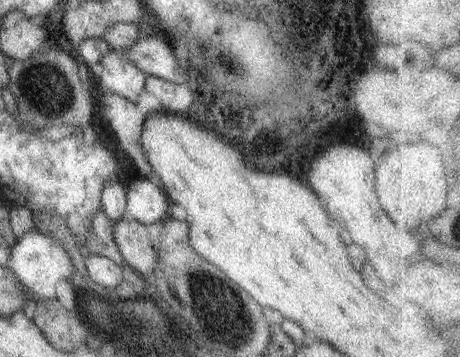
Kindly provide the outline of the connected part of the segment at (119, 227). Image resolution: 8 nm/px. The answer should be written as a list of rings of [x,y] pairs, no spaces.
[[[129,216],[123,217],[114,223],[114,241],[127,266],[146,278],[153,275],[156,248],[150,239],[147,225],[132,220]]]

